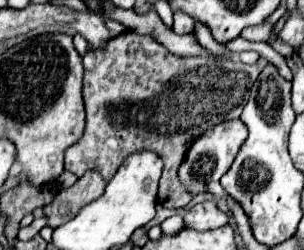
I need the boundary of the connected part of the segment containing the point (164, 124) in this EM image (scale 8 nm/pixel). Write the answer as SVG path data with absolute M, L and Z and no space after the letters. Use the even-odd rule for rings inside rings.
M132 30L122 32L120 36L112 38L112 42L108 42L108 46L106 46L104 50L88 50L86 56L84 56L82 96L84 96L84 104L86 104L86 128L84 128L82 138L66 150L66 164L64 164L64 170L72 172L72 174L76 174L76 176L84 174L86 170L98 170L98 172L104 176L104 180L110 180L110 178L116 174L118 166L122 164L122 160L124 160L126 156L130 156L130 154L134 154L134 152L140 152L140 150L150 150L150 152L156 150L156 154L164 160L164 172L162 172L162 178L160 178L160 192L158 192L160 204L162 204L164 208L184 208L184 206L188 206L188 202L192 200L192 194L190 194L190 192L182 186L182 182L178 180L178 168L180 168L180 164L182 164L182 160L184 160L184 156L186 156L190 144L192 144L198 136L202 136L208 128L212 128L212 126L216 126L216 124L220 124L220 122L224 122L224 120L240 118L242 108L244 108L246 102L248 102L250 88L252 88L252 84L256 82L256 78L258 78L258 74L262 72L264 66L266 66L264 62L242 64L242 62L234 62L234 60L214 60L214 58L210 60L210 56L178 56L178 54L168 52L162 44L158 44L158 42L152 40L150 36L140 36L140 34L132 32Z

